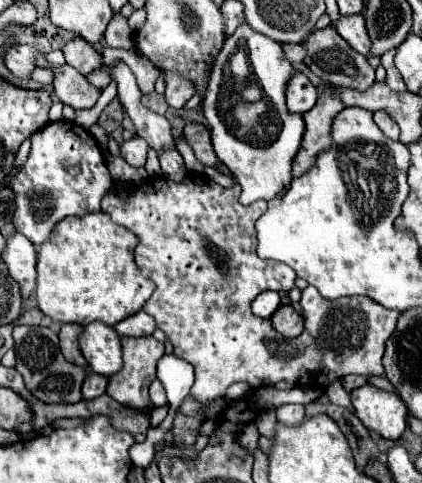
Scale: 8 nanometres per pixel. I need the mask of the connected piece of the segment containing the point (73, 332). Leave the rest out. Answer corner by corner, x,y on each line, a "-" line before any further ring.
63,325
61,331
59,331
59,341
61,341
61,351
63,351
63,357
75,365
83,365
87,367
87,361
83,359
81,355
81,349
79,349
79,335
83,333
83,327
79,325

